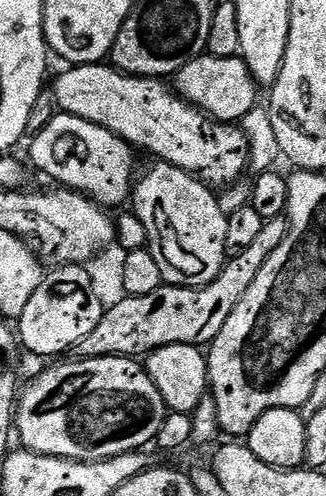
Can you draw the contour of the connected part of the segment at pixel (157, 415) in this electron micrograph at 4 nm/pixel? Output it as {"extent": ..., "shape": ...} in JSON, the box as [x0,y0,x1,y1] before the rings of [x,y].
{"extent":[16,355,168,463],"shape":[[[100,355],[96,359],[75,358],[75,363],[62,363],[59,367],[50,367],[42,371],[30,384],[23,386],[20,391],[20,398],[16,404],[16,435],[22,438],[21,446],[27,451],[35,451],[48,457],[60,457],[72,461],[84,461],[95,463],[112,457],[120,457],[120,453],[129,451],[142,451],[146,446],[153,444],[160,433],[160,425],[168,414],[168,408],[164,397],[160,397],[160,389],[152,381],[150,374],[146,372],[145,366],[137,358],[125,355]]]}

